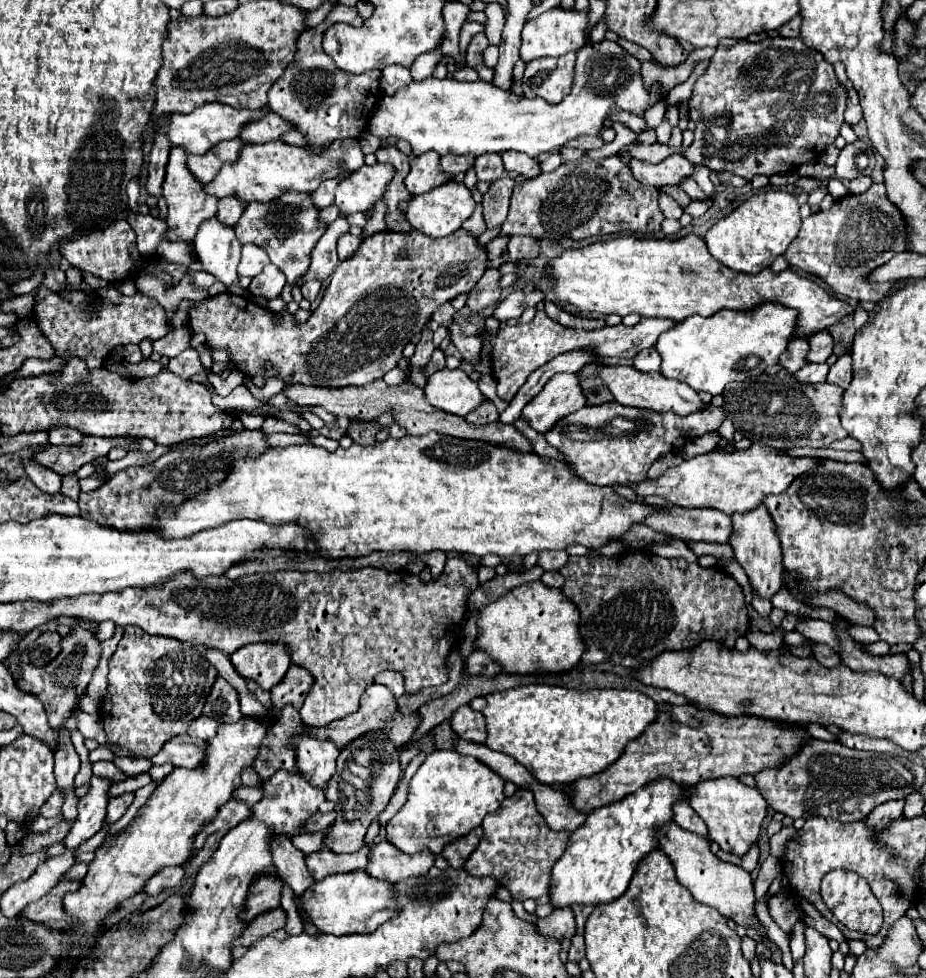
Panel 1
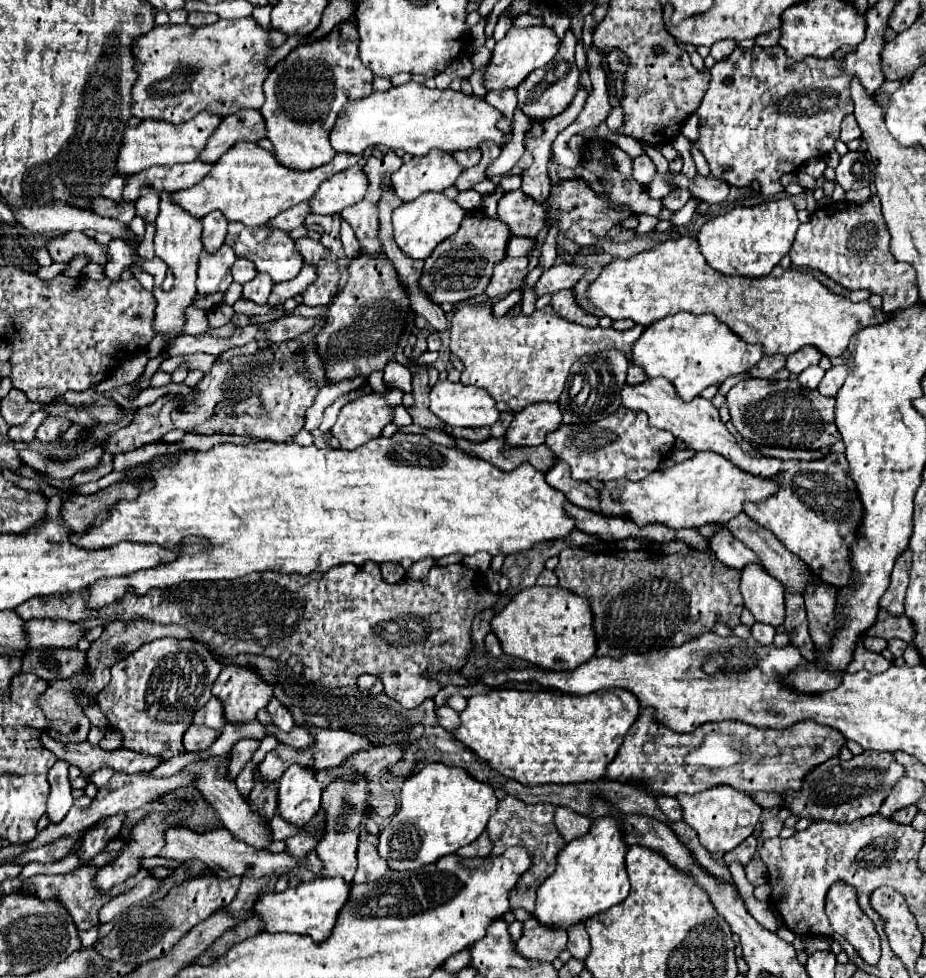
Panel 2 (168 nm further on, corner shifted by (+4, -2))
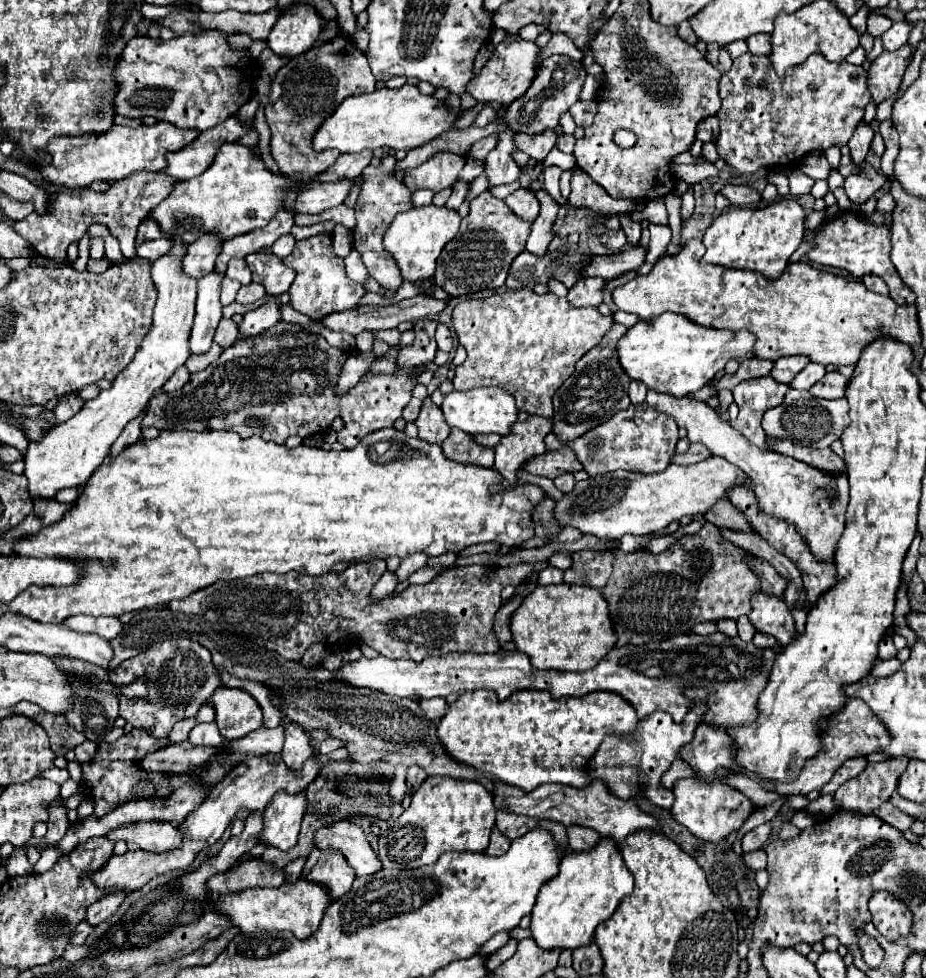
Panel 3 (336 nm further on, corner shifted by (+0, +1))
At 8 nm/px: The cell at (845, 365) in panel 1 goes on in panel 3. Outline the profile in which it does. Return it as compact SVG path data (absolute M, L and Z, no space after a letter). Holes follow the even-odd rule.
M835 370L835 372L827 372L825 378L821 378L821 382L817 382L809 392L817 398L835 400L835 398L843 398L845 384L847 384L847 378Z

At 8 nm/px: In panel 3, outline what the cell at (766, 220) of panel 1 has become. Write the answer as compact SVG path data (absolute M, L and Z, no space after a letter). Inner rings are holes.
M783 198L765 208L731 208L717 216L703 236L707 248L705 262L725 268L755 270L765 278L779 278L785 270L789 256L801 244L805 232L805 212L795 198Z

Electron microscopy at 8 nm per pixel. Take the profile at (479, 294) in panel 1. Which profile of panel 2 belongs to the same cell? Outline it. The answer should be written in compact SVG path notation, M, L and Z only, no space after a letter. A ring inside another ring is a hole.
M505 257L505 261L501 261L501 265L495 267L493 281L489 283L489 289L485 291L487 297L493 299L493 297L507 295L515 289L521 289L525 285L527 273L529 273L529 269L527 269L525 257L519 257L519 259Z

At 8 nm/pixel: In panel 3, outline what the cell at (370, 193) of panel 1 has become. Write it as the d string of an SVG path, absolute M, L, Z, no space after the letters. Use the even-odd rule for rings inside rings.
M341 178L341 182L313 184L313 186L305 188L303 192L299 192L295 210L301 214L319 214L323 210L335 208L345 202L353 184L355 182L345 182L345 178Z

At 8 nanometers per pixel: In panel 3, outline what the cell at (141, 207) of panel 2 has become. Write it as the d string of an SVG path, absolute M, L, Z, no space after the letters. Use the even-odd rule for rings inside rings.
M145 218L145 222L141 222L141 226L137 228L137 242L149 240L149 238L161 238L161 228L157 226L157 222L153 222L153 218Z

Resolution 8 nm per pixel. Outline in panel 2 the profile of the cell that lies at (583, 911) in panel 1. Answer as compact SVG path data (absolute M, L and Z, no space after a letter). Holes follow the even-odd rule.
M577 925L577 929L569 929L569 943L567 943L567 949L571 951L571 955L579 961L585 961L587 955L589 955L589 949L591 949L591 943L589 943L589 935L585 931L585 925Z

